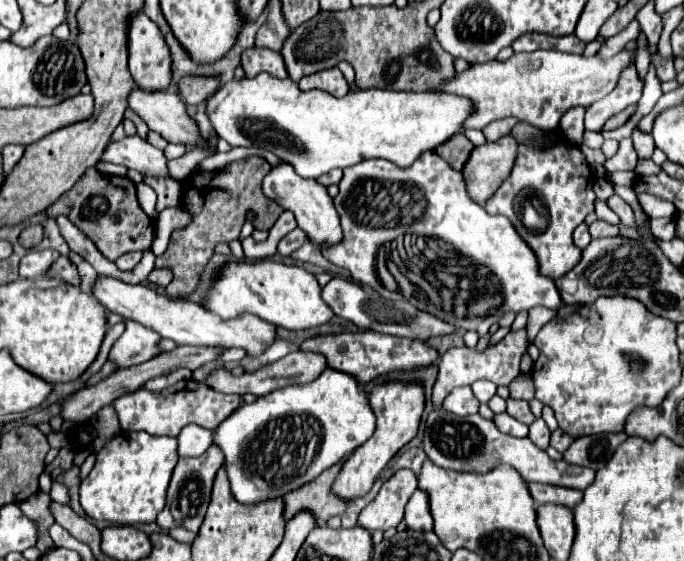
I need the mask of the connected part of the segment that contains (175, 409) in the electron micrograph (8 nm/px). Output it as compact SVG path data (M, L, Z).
M184 380L160 392L148 392L146 388L142 388L138 392L124 394L113 402L122 430L144 430L154 436L178 436L182 426L190 422L214 430L222 420L232 414L232 410L238 408L238 404L238 394L222 394L196 380Z

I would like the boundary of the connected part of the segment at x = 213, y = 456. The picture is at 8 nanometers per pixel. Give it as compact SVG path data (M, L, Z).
M212 444L202 456L190 458L190 456L180 456L178 464L172 472L172 480L168 486L168 498L166 498L166 508L170 510L170 518L168 514L158 514L156 522L162 530L170 530L174 526L184 526L192 532L198 532L198 528L202 526L202 520L206 516L206 508L210 504L210 494L212 494L212 484L214 484L214 476L220 468L220 464L224 462L224 454L222 450Z

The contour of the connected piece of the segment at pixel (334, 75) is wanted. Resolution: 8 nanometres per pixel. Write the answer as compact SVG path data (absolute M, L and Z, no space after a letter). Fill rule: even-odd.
M330 68L330 70L322 70L322 72L316 72L316 74L304 76L298 82L298 86L300 86L300 90L320 88L320 90L330 92L332 96L346 96L348 90L350 90L346 78L342 76L342 72L338 68Z

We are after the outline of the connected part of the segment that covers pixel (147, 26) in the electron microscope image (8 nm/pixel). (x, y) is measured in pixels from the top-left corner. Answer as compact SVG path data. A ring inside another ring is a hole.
M136 12L130 20L128 48L130 48L128 50L130 52L130 74L136 82L136 86L146 92L168 90L168 86L172 84L172 54L170 54L170 48L164 40L160 28L144 12Z

